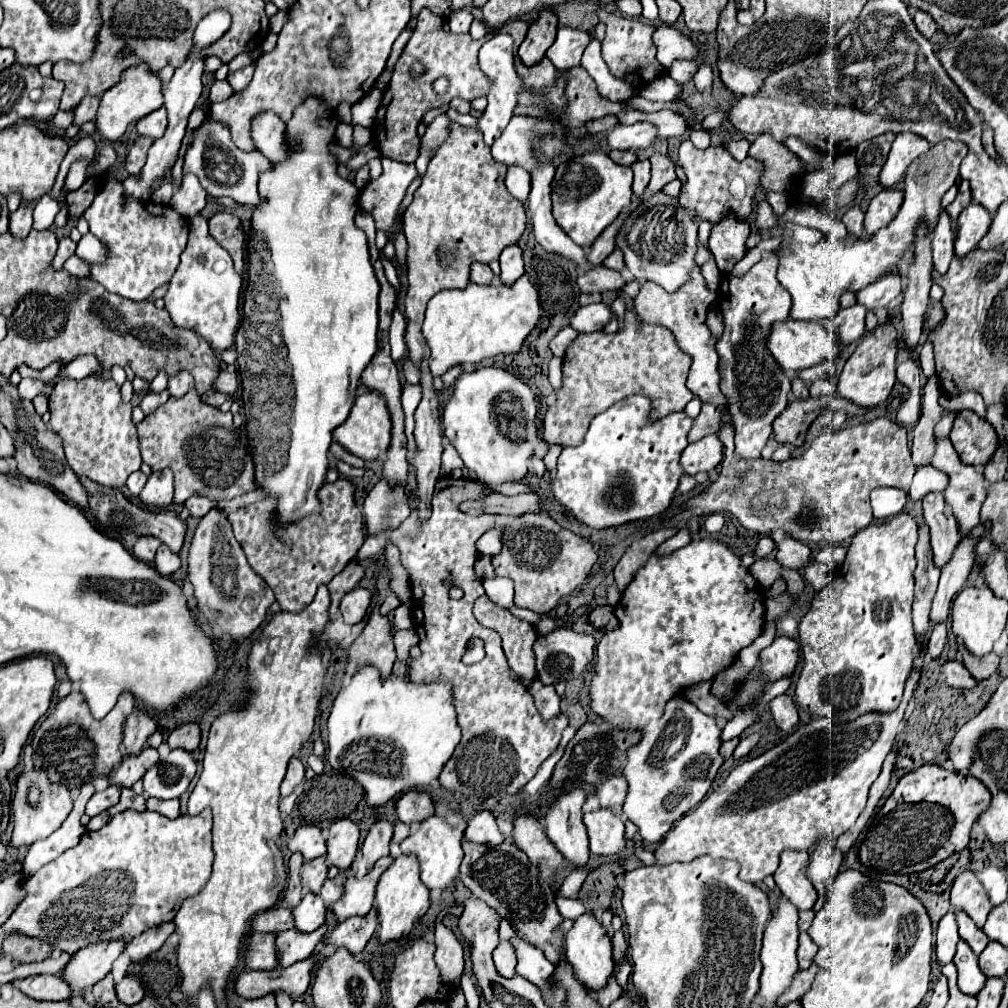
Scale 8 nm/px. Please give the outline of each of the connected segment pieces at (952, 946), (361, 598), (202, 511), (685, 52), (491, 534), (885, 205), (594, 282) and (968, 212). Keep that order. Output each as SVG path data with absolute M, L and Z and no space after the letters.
M948 912L940 924L938 924L938 932L936 932L936 960L940 966L952 962L954 958L954 950L956 950L956 944L958 944L960 936L958 936L958 924L956 924L956 918L952 912Z
M356 586L354 590L350 590L340 602L340 612L344 616L344 622L346 624L358 624L366 616L370 600L372 600L370 590L366 590L362 586Z
M192 496L190 500L186 500L186 504L184 504L188 510L190 510L190 514L192 516L196 516L196 518L202 518L202 516L206 516L208 514L208 510L210 508L218 508L218 502L214 502L214 500L208 500L208 498L204 498L204 496Z
M656 24L652 42L658 48L658 62L668 68L674 60L692 60L694 56L700 54L700 50L690 42L690 38L682 36L676 28Z
M490 528L478 540L478 554L494 556L494 552L500 552L500 540L502 540L502 530L500 528L498 530L496 528Z
M890 188L890 190L882 190L880 194L876 194L864 216L866 234L876 234L880 228L888 226L898 214L902 200L904 200L902 188Z
M598 266L588 272L580 272L578 276L578 286L582 292L606 292L606 290L622 290L624 288L624 278L620 272L608 270L604 266Z
M970 204L966 210L962 210L956 222L956 238L954 238L956 256L966 256L968 252L972 252L978 246L978 242L986 236L990 222L992 222L990 214L982 210L982 206L978 204Z

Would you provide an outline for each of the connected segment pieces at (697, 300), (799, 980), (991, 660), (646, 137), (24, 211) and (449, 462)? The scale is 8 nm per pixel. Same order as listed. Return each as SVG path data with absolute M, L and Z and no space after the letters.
M696 266L690 272L688 282L682 284L674 294L666 294L654 282L642 282L638 296L634 298L634 310L638 310L638 316L644 322L666 326L674 334L678 346L682 346L682 352L692 358L686 386L702 404L714 404L720 410L720 428L722 428L724 424L732 426L732 416L728 412L726 398L720 394L720 386L718 386L720 376L718 376L718 354L714 348L716 338L712 336L712 332L706 326L706 312L714 302L716 302L716 292L712 292L706 286L706 282L700 274L700 266Z
M814 968L810 970L800 970L794 978L792 978L792 984L788 986L786 992L782 992L782 996L778 996L778 1006L786 1006L788 1002L794 1002L794 1000L800 1000L802 994L806 994L810 990L810 978L814 976Z
M956 638L956 644L958 644L958 650L962 652L964 666L968 668L968 672L972 674L972 678L976 678L978 682L984 680L984 678L988 678L988 676L998 668L998 660L1000 660L998 654L990 652L990 654L984 656L984 658L974 658L974 654L970 654L958 638Z
M638 122L632 126L618 124L606 136L606 144L610 150L640 150L648 148L654 140L656 140L656 128L648 122Z
M22 202L16 212L10 214L10 232L16 238L26 238L32 228L32 204Z
M448 444L448 446L446 446L446 452L442 452L442 468L440 468L440 476L446 476L446 474L450 474L450 472L452 472L452 470L456 470L456 468L460 468L460 470L462 470L464 478L474 478L470 472L466 472L466 470L464 470L462 460L458 458L458 452L454 450L454 446L452 446L452 444Z

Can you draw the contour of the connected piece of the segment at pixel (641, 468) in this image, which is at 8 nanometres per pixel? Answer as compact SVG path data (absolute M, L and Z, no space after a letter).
M628 396L622 402L610 406L606 412L598 414L590 422L590 428L580 446L568 446L566 450L562 450L558 458L558 472L552 484L552 492L558 498L558 502L570 508L570 512L588 528L618 528L628 522L648 520L668 510L678 482L684 474L678 460L680 452L688 446L686 436L690 432L692 420L684 412L674 412L658 422L648 422L648 414L650 400L646 396Z

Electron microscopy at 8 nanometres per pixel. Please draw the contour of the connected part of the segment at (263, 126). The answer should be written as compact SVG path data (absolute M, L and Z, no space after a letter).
M274 112L258 114L258 118L254 118L252 138L256 150L264 154L270 162L280 162L288 152L286 124Z

